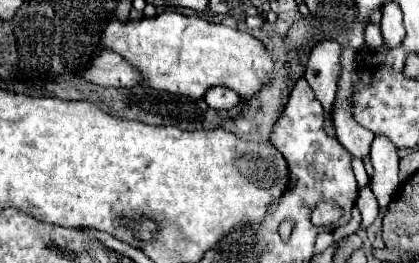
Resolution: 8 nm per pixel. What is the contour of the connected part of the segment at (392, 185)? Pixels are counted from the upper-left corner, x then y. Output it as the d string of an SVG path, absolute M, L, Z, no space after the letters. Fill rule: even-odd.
M380 135L374 139L372 151L370 151L370 159L374 165L374 175L370 179L370 187L378 199L382 213L386 213L394 191L400 187L396 151L398 149L386 137L380 137Z

